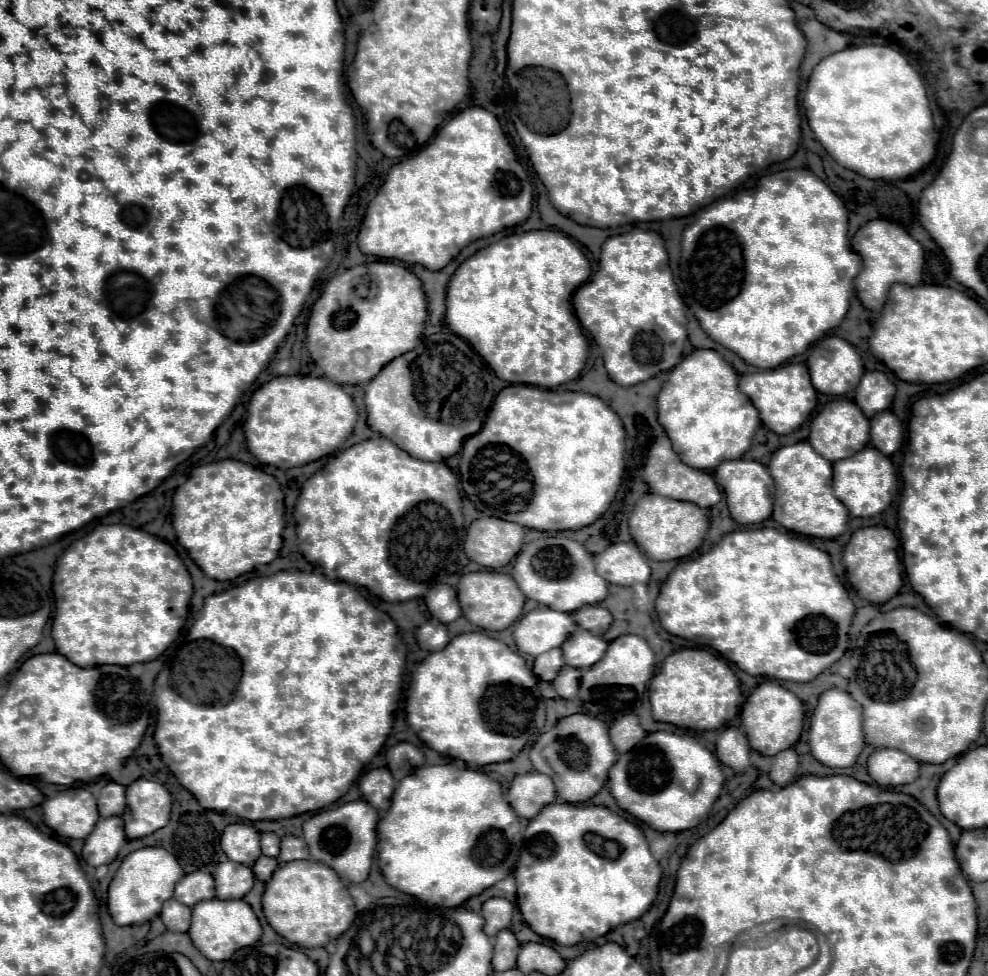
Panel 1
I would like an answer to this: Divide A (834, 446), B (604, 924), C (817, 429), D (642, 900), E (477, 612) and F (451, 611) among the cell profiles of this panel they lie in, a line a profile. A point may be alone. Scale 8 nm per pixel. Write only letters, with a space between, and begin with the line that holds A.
A C
B D
E
F

